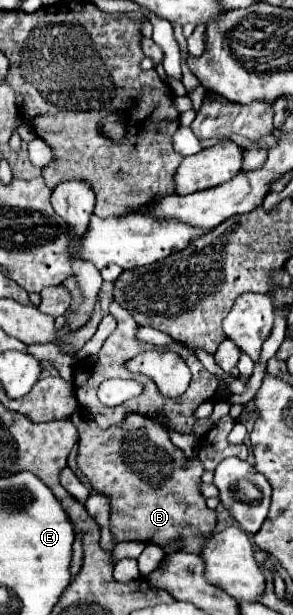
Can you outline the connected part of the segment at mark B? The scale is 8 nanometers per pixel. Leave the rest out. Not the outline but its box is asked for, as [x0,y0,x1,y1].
[71,405,217,553]

